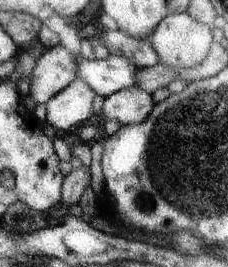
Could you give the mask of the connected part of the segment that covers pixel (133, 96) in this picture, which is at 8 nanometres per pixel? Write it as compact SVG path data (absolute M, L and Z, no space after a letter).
M135 84L103 97L98 115L120 125L138 124L152 110L152 95Z

